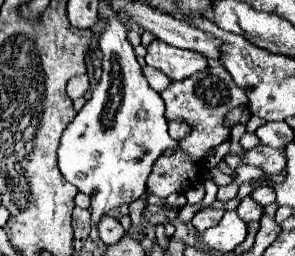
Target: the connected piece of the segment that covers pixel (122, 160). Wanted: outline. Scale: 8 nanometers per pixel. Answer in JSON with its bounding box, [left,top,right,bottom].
[57,20,177,224]

